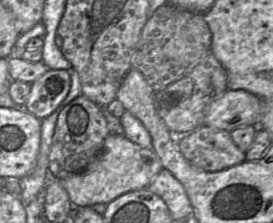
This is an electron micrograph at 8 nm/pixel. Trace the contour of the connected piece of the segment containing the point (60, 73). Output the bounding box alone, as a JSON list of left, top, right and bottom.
[24,69,70,120]

